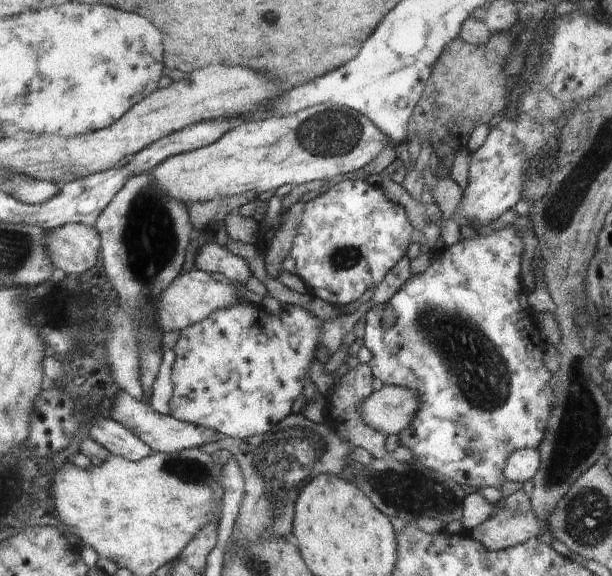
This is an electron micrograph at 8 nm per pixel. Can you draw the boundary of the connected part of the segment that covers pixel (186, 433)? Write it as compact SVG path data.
M121 392L117 400L111 405L113 407L112 411L109 411L110 417L122 422L136 432L154 452L176 454L190 448L199 448L206 441L213 440L213 435L216 432L212 428L204 428L203 426L185 422L174 417L171 413L164 415L152 404L146 403L144 399L134 397L130 392Z

